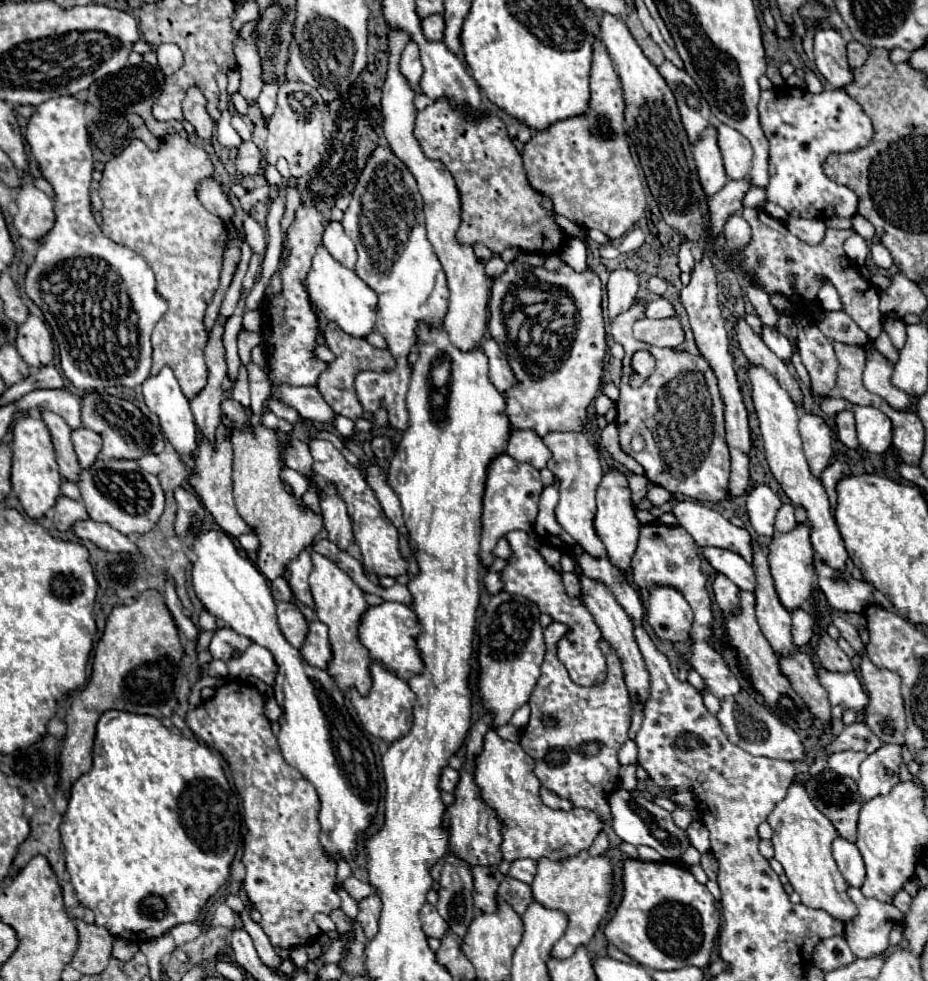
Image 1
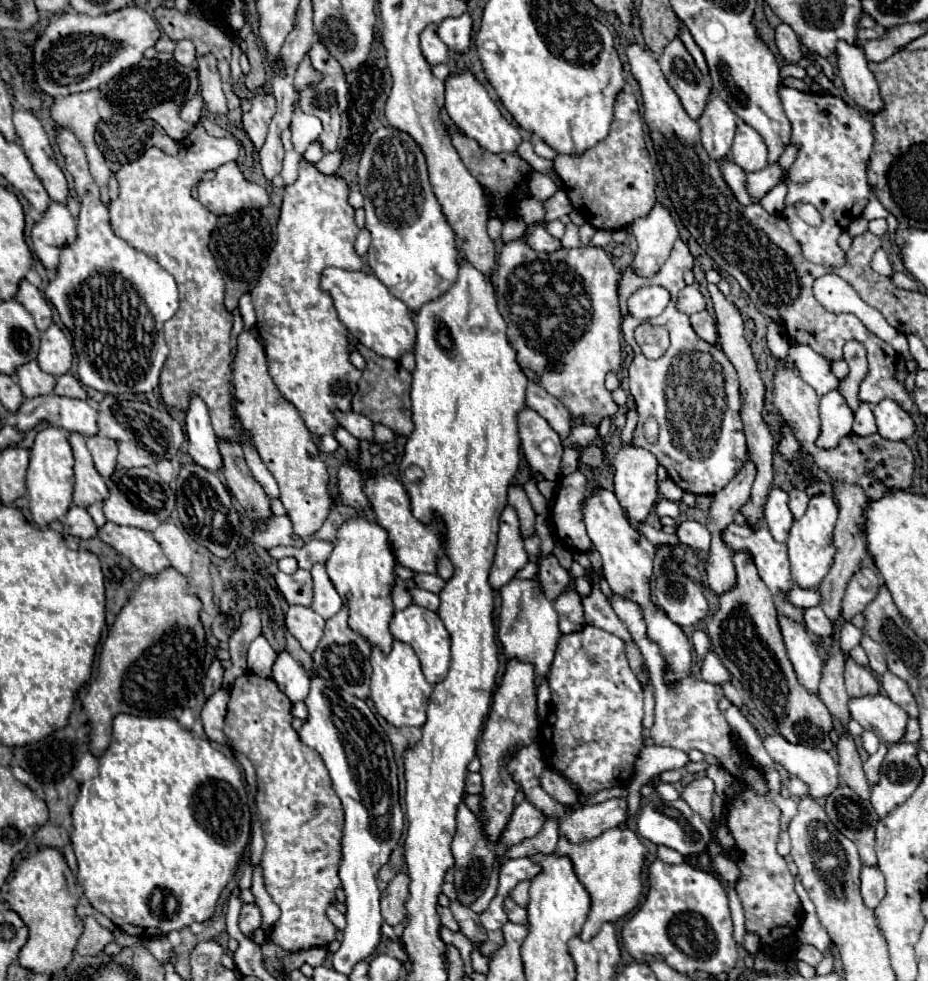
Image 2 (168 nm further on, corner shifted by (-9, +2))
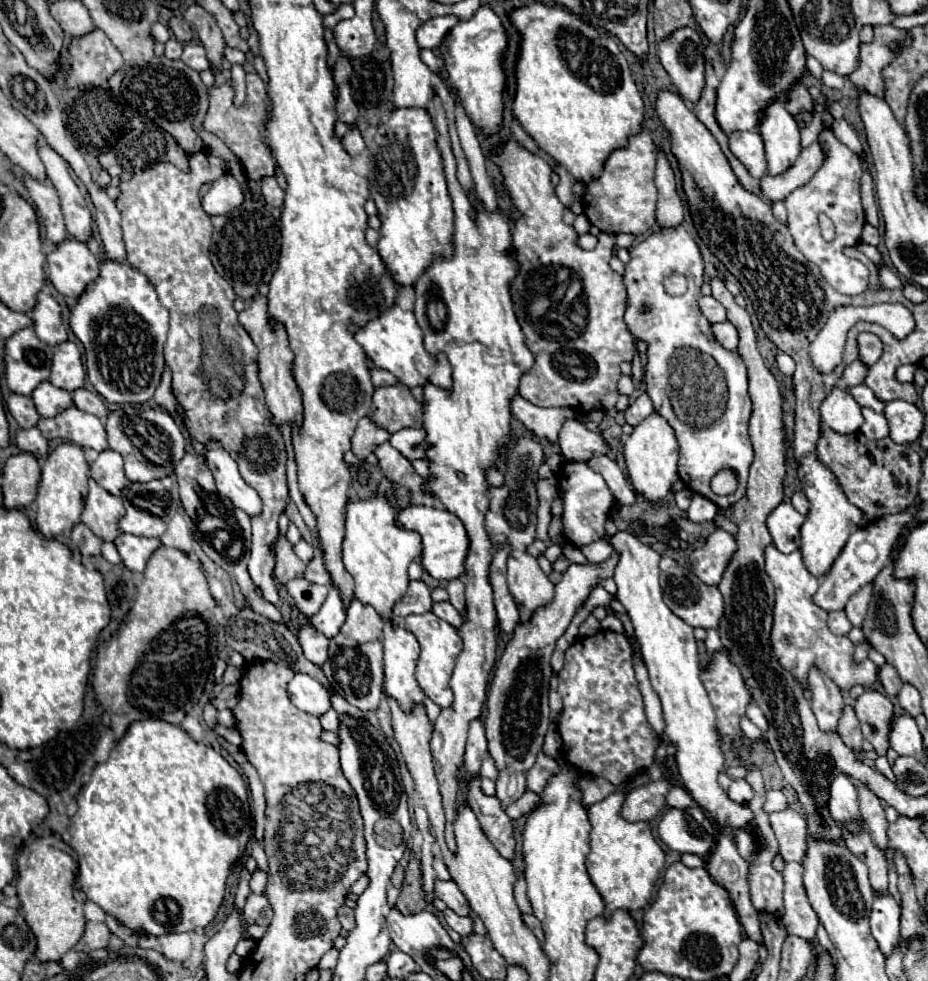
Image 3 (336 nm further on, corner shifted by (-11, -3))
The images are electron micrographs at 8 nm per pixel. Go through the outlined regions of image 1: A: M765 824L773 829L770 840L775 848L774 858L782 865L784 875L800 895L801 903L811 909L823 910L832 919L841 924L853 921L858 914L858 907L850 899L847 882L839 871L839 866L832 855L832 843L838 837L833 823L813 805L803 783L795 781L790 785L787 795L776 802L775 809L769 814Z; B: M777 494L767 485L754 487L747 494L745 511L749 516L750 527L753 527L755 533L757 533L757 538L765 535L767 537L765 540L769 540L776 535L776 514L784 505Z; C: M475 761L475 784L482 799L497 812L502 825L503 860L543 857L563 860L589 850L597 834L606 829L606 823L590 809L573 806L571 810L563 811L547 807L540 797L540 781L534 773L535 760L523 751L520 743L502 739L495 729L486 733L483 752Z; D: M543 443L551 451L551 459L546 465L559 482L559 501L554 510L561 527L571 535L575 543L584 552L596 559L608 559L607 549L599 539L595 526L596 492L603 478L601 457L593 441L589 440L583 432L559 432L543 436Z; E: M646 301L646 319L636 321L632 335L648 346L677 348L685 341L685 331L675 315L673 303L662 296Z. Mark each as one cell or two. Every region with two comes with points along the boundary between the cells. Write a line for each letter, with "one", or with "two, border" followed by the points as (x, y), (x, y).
A: one
B: one
C: one
D: one
E: two, border (673, 316), (659, 318), (646, 318)

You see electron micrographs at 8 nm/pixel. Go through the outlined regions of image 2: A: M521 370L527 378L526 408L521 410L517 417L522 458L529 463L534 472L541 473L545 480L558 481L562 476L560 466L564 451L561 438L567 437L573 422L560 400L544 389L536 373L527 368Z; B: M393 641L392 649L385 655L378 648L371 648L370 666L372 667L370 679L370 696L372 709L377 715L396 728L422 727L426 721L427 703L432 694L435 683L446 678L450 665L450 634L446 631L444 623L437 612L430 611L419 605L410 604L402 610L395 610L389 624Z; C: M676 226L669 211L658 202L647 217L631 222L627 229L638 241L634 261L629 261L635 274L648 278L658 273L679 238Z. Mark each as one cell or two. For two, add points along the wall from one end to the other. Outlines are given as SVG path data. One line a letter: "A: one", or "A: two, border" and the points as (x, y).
A: two, border (526, 408), (534, 409), (561, 437)
B: two, border (394, 640), (403, 641), (411, 647), (423, 676), (432, 685)
C: one

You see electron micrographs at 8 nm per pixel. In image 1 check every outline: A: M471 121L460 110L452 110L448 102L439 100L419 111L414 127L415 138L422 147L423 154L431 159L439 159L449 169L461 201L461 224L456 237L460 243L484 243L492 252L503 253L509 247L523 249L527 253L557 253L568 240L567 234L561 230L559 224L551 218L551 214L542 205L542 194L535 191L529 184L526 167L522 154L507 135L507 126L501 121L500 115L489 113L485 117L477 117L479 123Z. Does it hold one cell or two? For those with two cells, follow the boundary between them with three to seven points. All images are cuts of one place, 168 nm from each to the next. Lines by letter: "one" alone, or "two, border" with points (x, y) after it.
A: one

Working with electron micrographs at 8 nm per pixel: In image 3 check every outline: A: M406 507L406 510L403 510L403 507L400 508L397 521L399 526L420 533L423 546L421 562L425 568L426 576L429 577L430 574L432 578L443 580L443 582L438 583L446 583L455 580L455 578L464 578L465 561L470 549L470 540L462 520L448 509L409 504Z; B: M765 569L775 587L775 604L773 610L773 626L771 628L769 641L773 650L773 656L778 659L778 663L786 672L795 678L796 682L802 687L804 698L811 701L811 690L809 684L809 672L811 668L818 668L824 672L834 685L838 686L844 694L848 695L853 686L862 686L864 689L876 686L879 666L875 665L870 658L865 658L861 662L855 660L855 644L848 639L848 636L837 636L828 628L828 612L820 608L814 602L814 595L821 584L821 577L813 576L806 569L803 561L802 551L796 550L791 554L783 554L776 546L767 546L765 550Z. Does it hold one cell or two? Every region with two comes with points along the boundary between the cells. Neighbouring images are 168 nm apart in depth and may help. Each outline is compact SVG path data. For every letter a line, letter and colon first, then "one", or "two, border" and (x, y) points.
A: one
B: one

